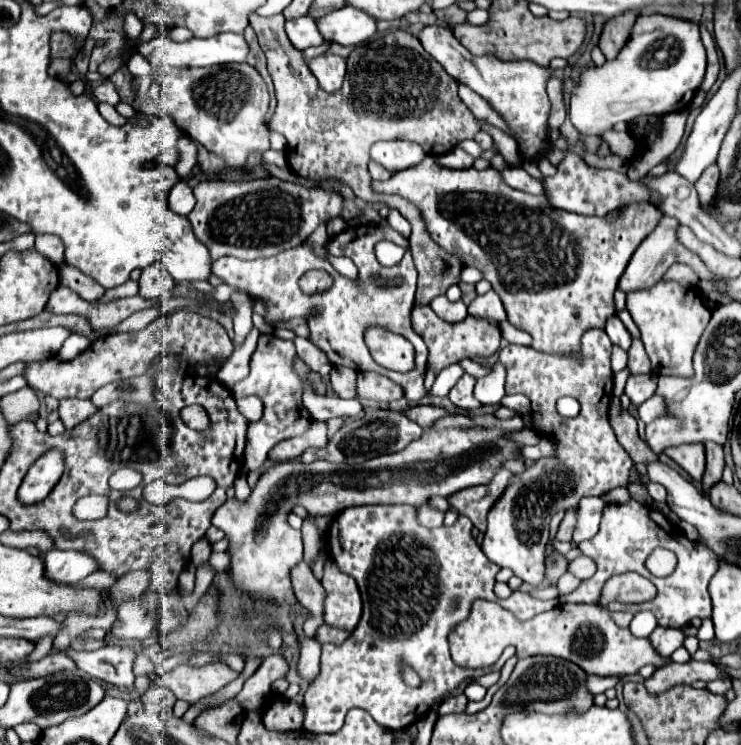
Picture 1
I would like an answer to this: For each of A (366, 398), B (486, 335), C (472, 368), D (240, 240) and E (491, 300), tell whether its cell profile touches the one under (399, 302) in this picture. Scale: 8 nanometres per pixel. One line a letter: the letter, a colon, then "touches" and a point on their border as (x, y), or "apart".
A: touches (387, 378)
B: touches (419, 336)
C: apart
D: touches (257, 258)
E: apart

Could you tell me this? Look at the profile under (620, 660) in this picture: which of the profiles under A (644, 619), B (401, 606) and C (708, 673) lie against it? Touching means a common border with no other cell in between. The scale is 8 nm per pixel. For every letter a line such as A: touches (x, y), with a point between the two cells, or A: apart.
A: touches (636, 636)
B: touches (505, 647)
C: touches (665, 665)

